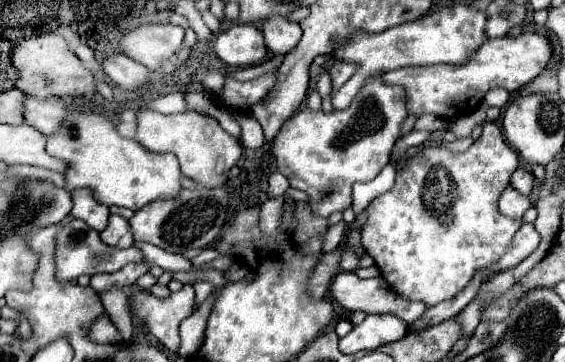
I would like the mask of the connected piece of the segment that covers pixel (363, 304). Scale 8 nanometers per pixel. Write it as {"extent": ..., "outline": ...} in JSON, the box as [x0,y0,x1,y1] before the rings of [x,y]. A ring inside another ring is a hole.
{"extent":[331,272,427,324],"outline":[[[339,272],[331,282],[331,294],[333,294],[333,300],[339,302],[345,310],[351,310],[351,312],[363,310],[367,314],[393,314],[393,316],[405,320],[407,324],[421,318],[421,314],[427,308],[425,304],[401,298],[397,292],[393,292],[393,288],[389,288],[389,284],[385,284],[385,280],[381,280],[381,276],[363,280],[355,272]]]}

